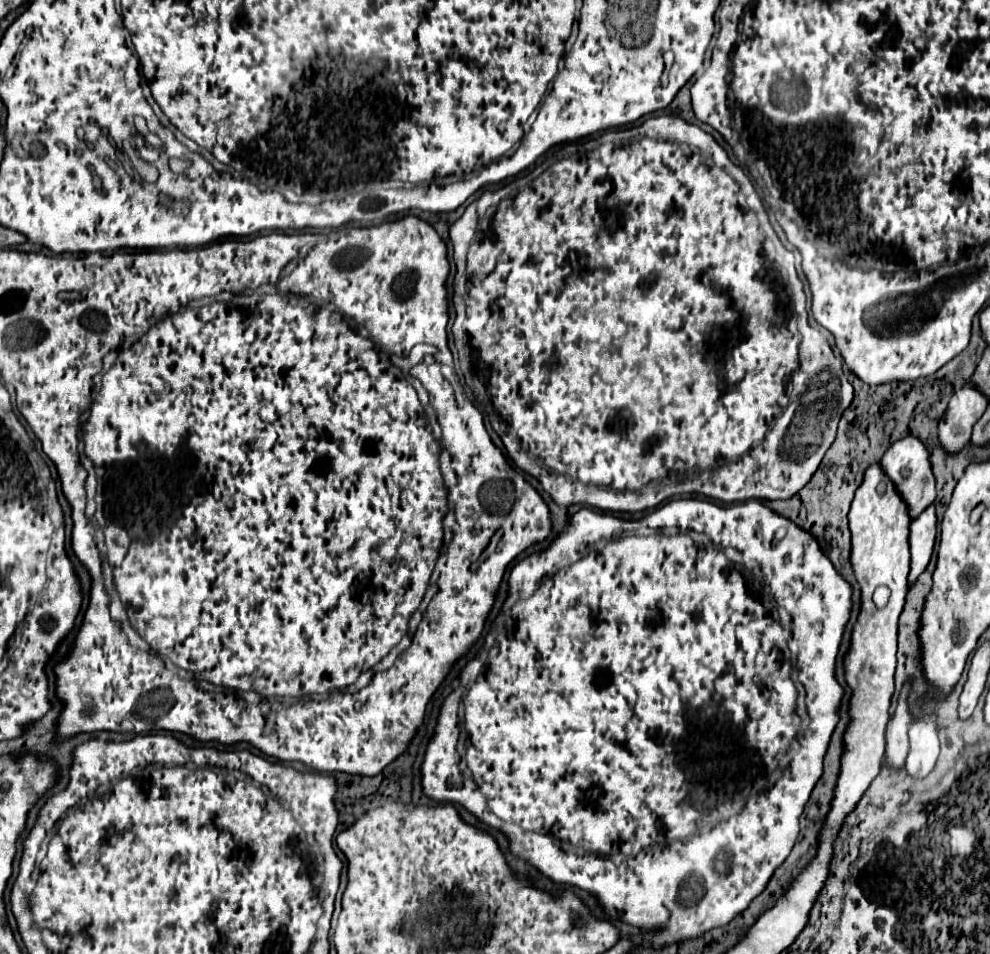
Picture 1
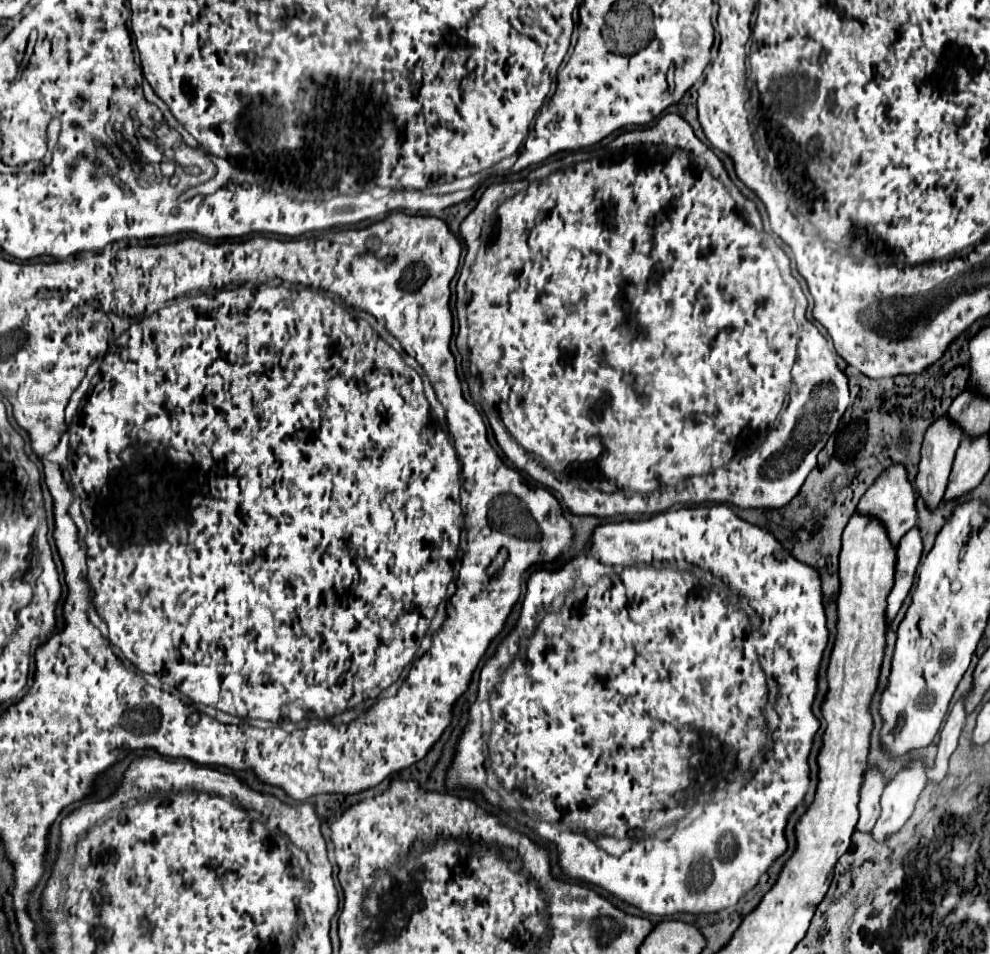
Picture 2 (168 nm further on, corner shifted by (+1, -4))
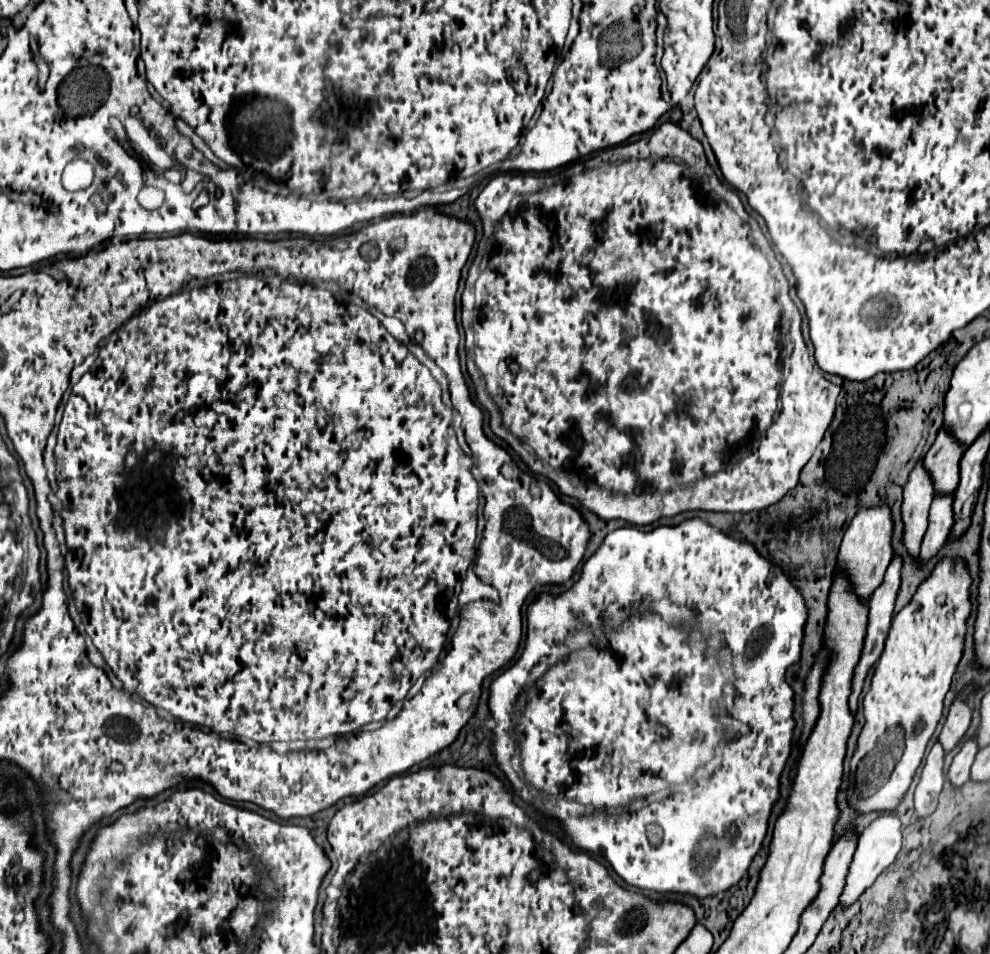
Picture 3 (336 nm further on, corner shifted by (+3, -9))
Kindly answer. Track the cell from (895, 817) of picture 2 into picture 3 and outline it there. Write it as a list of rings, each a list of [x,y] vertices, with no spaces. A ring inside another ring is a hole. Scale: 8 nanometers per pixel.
[[[894,812],[880,814],[858,838],[858,850],[854,854],[850,874],[846,876],[846,886],[842,890],[840,902],[846,904],[846,906],[856,902],[858,896],[878,878],[878,874],[896,860],[896,854],[900,852],[900,848],[902,848],[902,822],[900,822],[900,816],[894,814]]]

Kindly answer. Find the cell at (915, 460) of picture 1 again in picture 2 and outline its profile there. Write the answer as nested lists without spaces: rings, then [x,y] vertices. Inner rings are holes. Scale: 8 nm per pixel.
[[[896,465],[896,467],[888,467],[888,471],[884,471],[884,475],[880,475],[876,479],[876,483],[864,493],[864,497],[860,499],[856,511],[864,517],[870,519],[880,519],[880,523],[884,523],[884,529],[888,531],[888,539],[892,541],[892,545],[896,547],[902,539],[902,535],[906,535],[916,523],[918,523],[918,515],[916,515],[916,505],[914,505],[914,487],[912,483],[906,479],[906,471],[904,467]]]

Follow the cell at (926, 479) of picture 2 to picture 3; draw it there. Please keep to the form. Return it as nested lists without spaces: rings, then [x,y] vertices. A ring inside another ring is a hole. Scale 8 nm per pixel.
[[[922,460],[910,472],[906,488],[904,488],[904,504],[902,504],[902,520],[904,520],[904,544],[912,556],[918,556],[920,542],[926,532],[930,504],[934,500],[934,482],[930,480],[930,472],[926,472]]]

